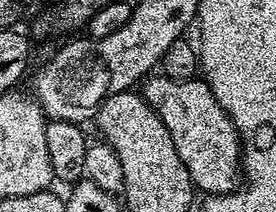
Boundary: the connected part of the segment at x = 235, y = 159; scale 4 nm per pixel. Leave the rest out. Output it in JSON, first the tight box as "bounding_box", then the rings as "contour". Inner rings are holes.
{"bounding_box":[142,75,242,195],"contour":[[[152,75],[143,82],[142,96],[150,107],[166,123],[174,147],[178,147],[178,159],[186,163],[190,179],[197,190],[204,195],[234,193],[240,185],[242,163],[242,142],[240,133],[234,127],[227,111],[214,99],[207,81],[193,79],[175,81],[163,75]]]}

